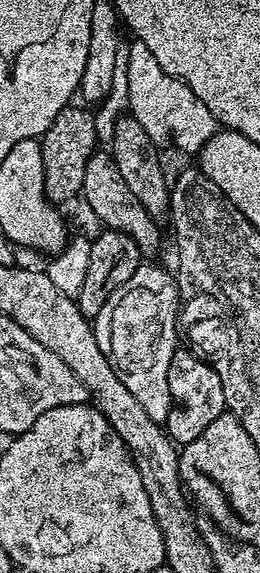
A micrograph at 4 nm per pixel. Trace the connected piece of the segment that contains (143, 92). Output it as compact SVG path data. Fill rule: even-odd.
M135 41L135 109L133 115L149 139L164 150L176 149L179 153L198 154L200 149L209 143L209 139L217 132L217 122L213 111L205 107L197 95L181 79L161 71L161 63L149 52L145 43Z

